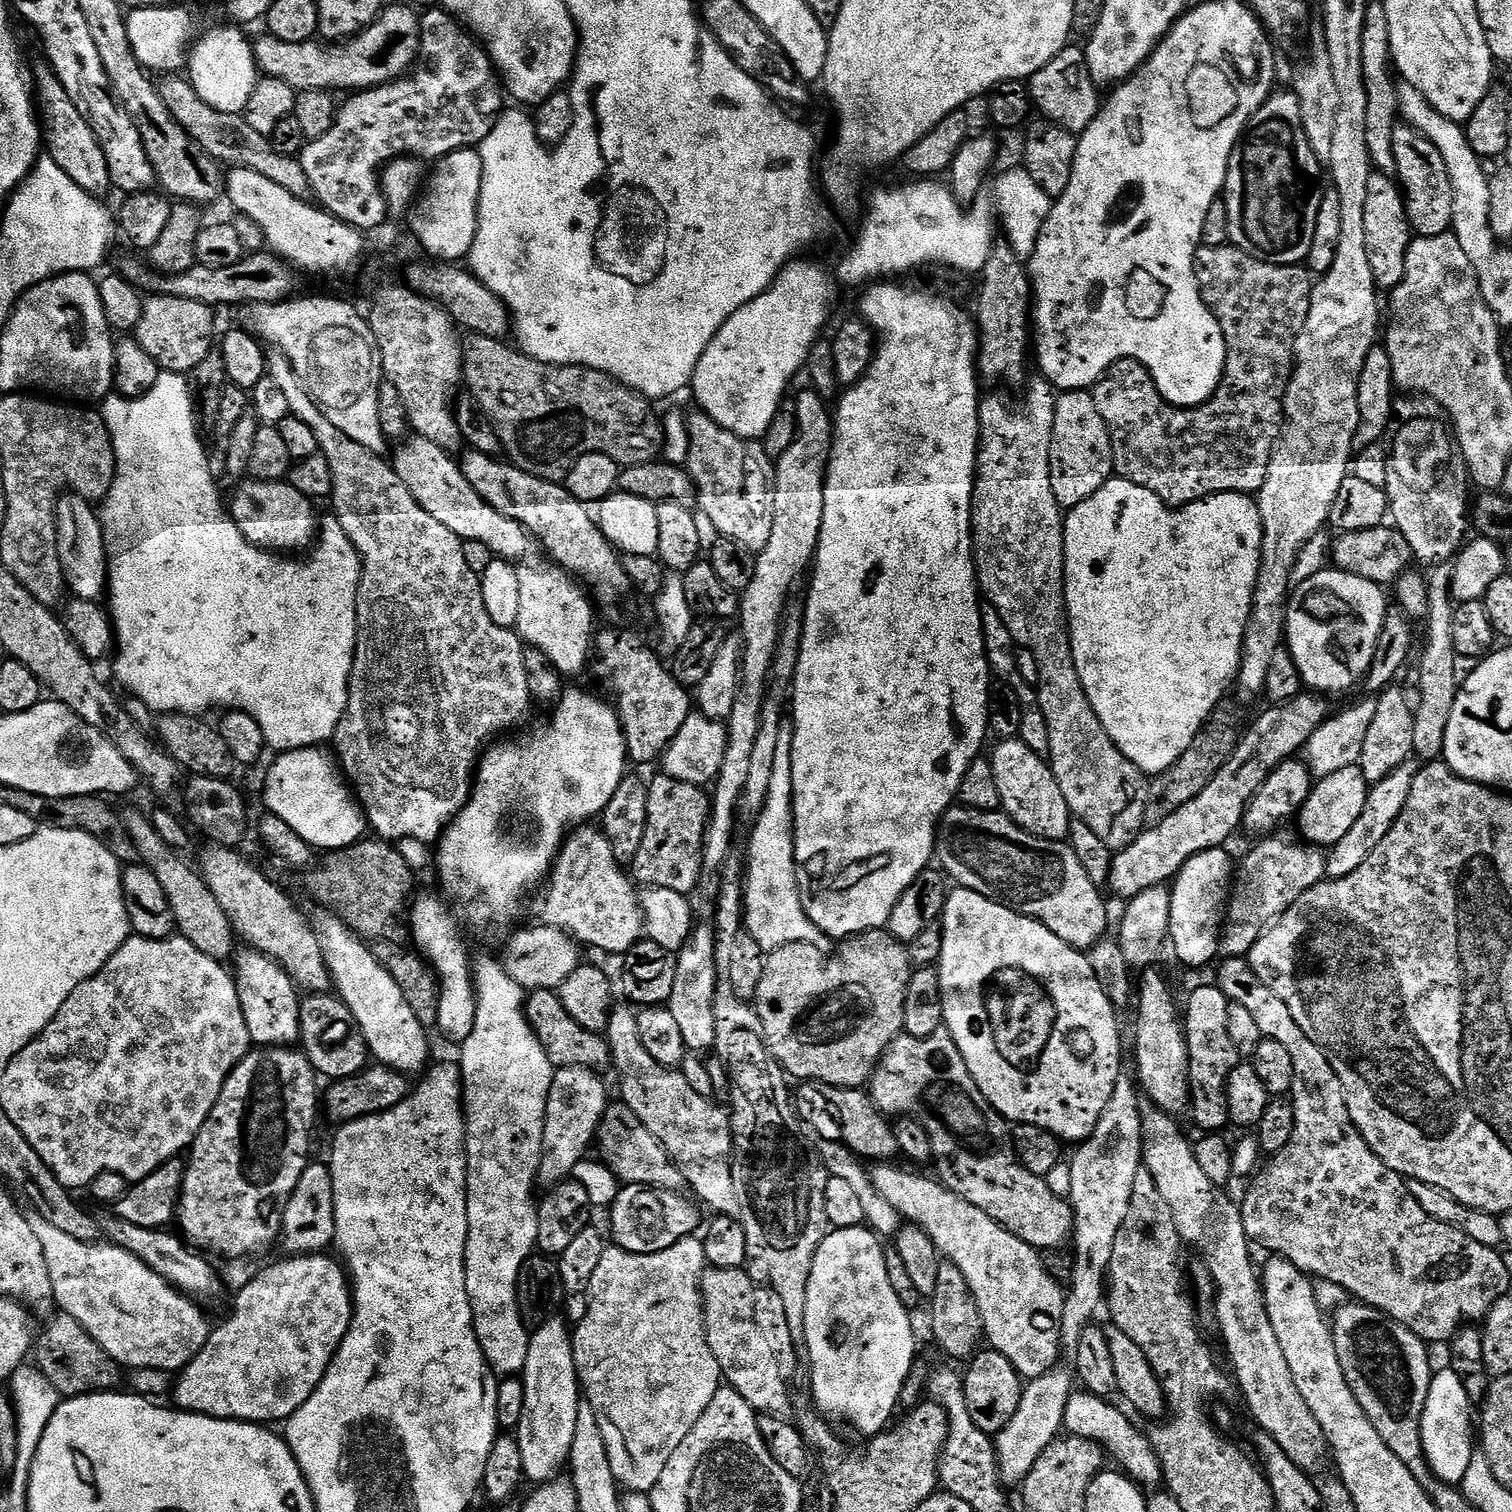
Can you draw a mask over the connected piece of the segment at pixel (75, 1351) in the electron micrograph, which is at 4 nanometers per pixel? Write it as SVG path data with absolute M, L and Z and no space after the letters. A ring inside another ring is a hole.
M63 1314L51 1317L44 1337L34 1344L34 1364L53 1386L60 1391L61 1397L87 1396L90 1392L111 1392L120 1380L121 1365L98 1346L94 1338L74 1318Z

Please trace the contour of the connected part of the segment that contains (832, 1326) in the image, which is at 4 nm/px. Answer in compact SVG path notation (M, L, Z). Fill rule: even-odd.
M861 1226L859 1228L838 1228L829 1231L824 1241L818 1246L818 1254L814 1254L814 1266L810 1270L810 1282L806 1286L806 1322L804 1323L803 1347L808 1348L808 1364L812 1367L812 1396L816 1404L824 1412L833 1412L836 1416L848 1416L848 1424L857 1428L865 1438L879 1436L881 1432L889 1427L888 1419L892 1411L900 1404L900 1395L904 1384L908 1381L916 1360L916 1332L912 1329L912 1316L899 1301L898 1294L887 1277L886 1258L884 1257L885 1245L881 1237L877 1236L871 1228Z

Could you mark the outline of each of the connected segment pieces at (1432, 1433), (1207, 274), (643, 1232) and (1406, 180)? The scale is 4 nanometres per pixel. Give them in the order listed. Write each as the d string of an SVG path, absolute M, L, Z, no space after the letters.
M1444 1366L1444 1369L1437 1371L1430 1382L1430 1394L1426 1398L1426 1410L1422 1418L1422 1446L1424 1457L1432 1471L1439 1475L1442 1482L1453 1486L1463 1485L1470 1470L1470 1462L1474 1455L1474 1401L1466 1394L1466 1386L1462 1386L1462 1378L1451 1366Z
M1235 246L1223 248L1205 248L1196 250L1196 281L1200 287L1202 298L1206 306L1216 315L1222 326L1222 334L1226 338L1226 362L1224 363L1224 376L1217 386L1215 394L1196 408L1176 408L1173 404L1167 404L1160 397L1160 391L1156 389L1156 383L1152 375L1144 369L1136 360L1120 360L1117 364L1111 364L1107 372L1101 376L1100 381L1091 389L1094 402L1098 406L1098 414L1102 416L1108 427L1108 433L1112 439L1112 463L1114 472L1121 480L1129 480L1162 498L1162 502L1173 509L1183 508L1185 504L1193 504L1195 500L1204 500L1219 492L1242 492L1245 494L1259 493L1260 487L1266 482L1266 474L1270 466L1272 452L1276 449L1276 441L1280 439L1280 430L1284 422L1284 395L1288 389L1288 382L1292 379L1294 357L1296 354L1296 339L1304 325L1306 314L1310 310L1310 294L1312 293L1313 277L1304 266L1294 264L1267 264L1265 260L1254 258Z
M641 1184L623 1185L607 1213L608 1224L612 1227L611 1243L630 1254L658 1254L662 1250L670 1250L670 1246L680 1240L695 1237L701 1231L701 1209L691 1208L680 1199L684 1198L665 1192L662 1188L643 1188Z
M1398 126L1394 130L1394 138L1392 139L1392 146L1394 148L1394 162L1396 163L1395 175L1400 176L1398 179L1399 187L1402 189L1404 197L1404 209L1408 215L1408 227L1416 236L1441 236L1444 232L1449 231L1452 227L1452 211L1454 210L1454 190L1450 186L1450 178L1446 174L1446 162L1442 162L1442 154L1438 154L1438 150L1434 146L1434 142L1430 142L1418 130L1407 126Z

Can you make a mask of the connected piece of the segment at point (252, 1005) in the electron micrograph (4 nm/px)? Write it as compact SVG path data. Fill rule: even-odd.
M255 950L237 951L234 956L237 968L234 979L238 990L238 1002L242 1006L242 1018L246 1018L246 1030L253 1045L266 1048L287 1048L300 1038L301 993L295 984L268 956Z

